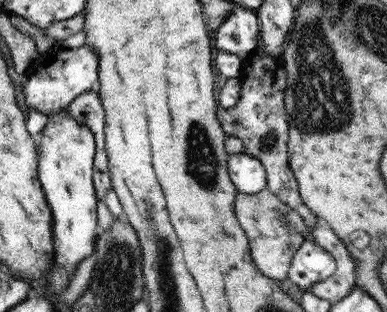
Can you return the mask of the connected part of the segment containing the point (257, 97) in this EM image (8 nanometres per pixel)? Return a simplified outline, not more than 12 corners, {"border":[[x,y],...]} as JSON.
{"border":[[282,54],[241,59],[239,102],[218,106],[227,136],[262,162],[267,189],[312,232],[289,164]]}

